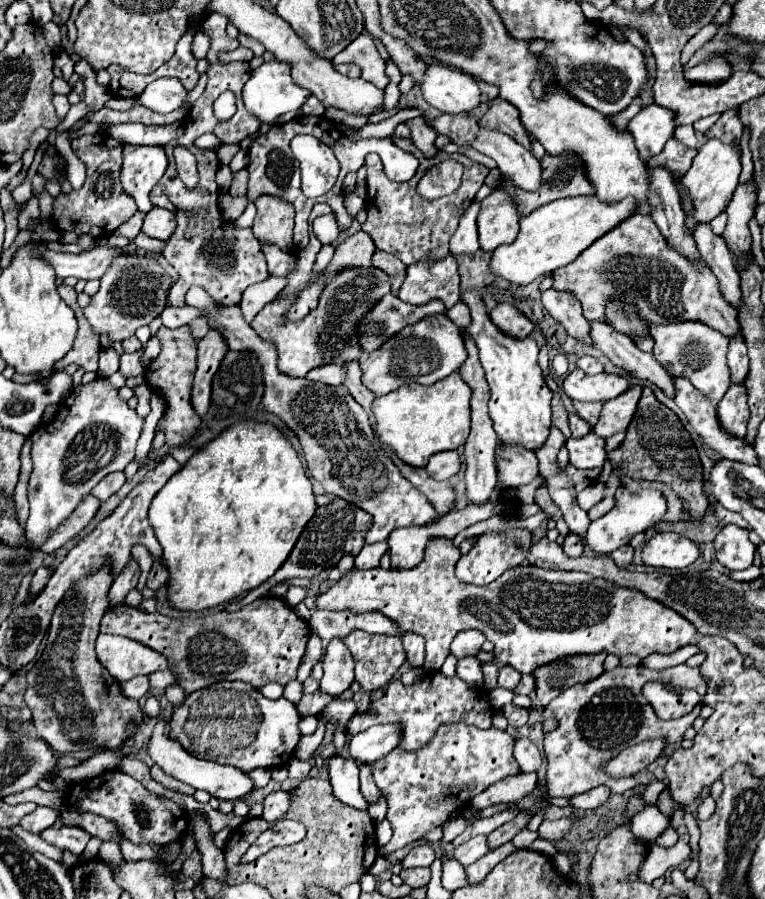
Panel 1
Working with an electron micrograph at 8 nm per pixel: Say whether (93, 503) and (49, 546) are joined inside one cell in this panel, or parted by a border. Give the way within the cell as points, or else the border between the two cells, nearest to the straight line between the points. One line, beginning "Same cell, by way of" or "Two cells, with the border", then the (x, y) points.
Same cell, by way of (72, 523)

